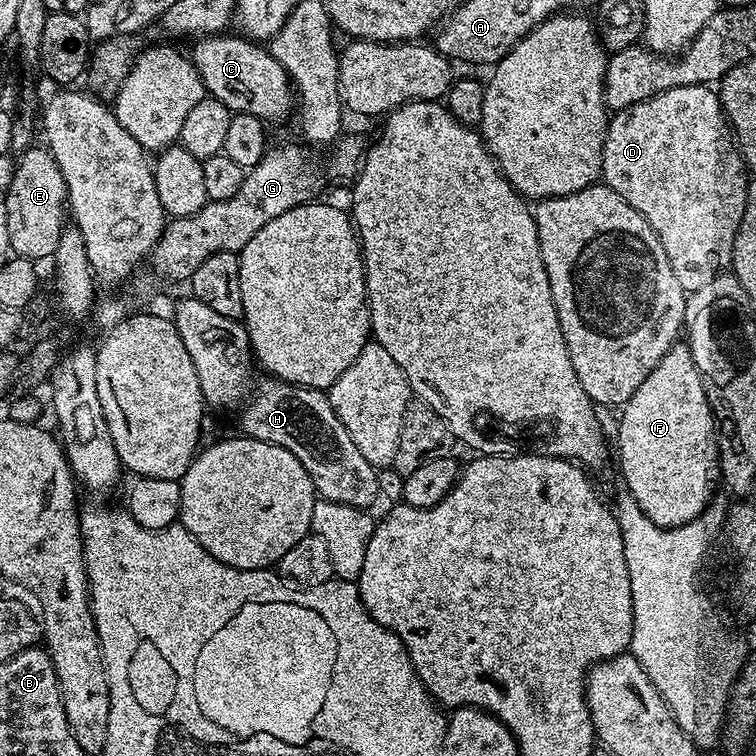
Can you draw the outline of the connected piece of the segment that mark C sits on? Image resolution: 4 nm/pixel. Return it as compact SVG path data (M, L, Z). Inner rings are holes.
M208 34L190 51L192 64L204 83L209 97L222 102L234 114L248 112L259 120L280 120L294 108L294 89L286 70L272 57L271 51L243 35Z

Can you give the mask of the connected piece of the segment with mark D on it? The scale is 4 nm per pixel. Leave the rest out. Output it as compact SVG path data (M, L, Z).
M691 84L690 86L678 86L665 92L657 92L655 96L646 98L629 108L619 109L609 119L608 133L604 135L604 171L602 173L603 183L614 189L654 230L658 242L662 242L662 250L666 250L666 258L670 262L670 270L674 270L674 278L683 286L685 293L698 290L706 286L706 282L714 282L714 278L721 275L732 263L732 251L736 235L742 222L744 207L748 201L749 173L746 171L743 155L730 131L730 125L725 117L724 108L720 104L719 95L707 84Z

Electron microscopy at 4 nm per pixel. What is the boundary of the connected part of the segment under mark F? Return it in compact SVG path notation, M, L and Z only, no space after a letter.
M669 354L662 358L662 362L658 362L658 366L654 366L654 370L650 370L650 374L646 378L646 382L642 382L642 386L638 386L638 390L634 390L634 394L629 398L627 404L623 405L622 411L624 412L620 416L620 433L616 436L616 444L614 440L614 448L620 451L620 472L624 475L623 484L626 490L630 494L634 494L634 502L638 502L638 506L642 510L642 514L646 514L646 518L650 518L650 522L654 522L654 526L662 526L663 528L677 528L683 524L688 524L691 520L697 520L704 512L708 511L710 505L713 503L712 491L716 488L716 480L718 484L718 477L720 476L720 461L718 459L718 421L715 416L712 415L712 407L708 404L708 395L704 389L704 377L701 376L698 366L694 366L694 358L687 354L681 354L681 356L676 356L677 354Z

